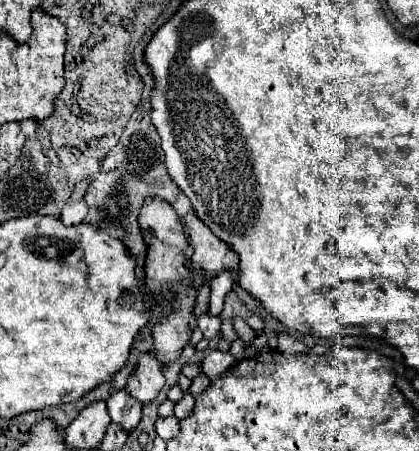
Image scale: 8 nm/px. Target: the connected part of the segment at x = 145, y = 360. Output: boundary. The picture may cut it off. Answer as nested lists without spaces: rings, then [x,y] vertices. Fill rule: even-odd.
[[[142,352],[132,376],[128,378],[128,392],[138,398],[142,404],[150,402],[158,390],[164,386],[164,374],[162,374],[162,364],[158,364],[158,358],[152,352]]]

